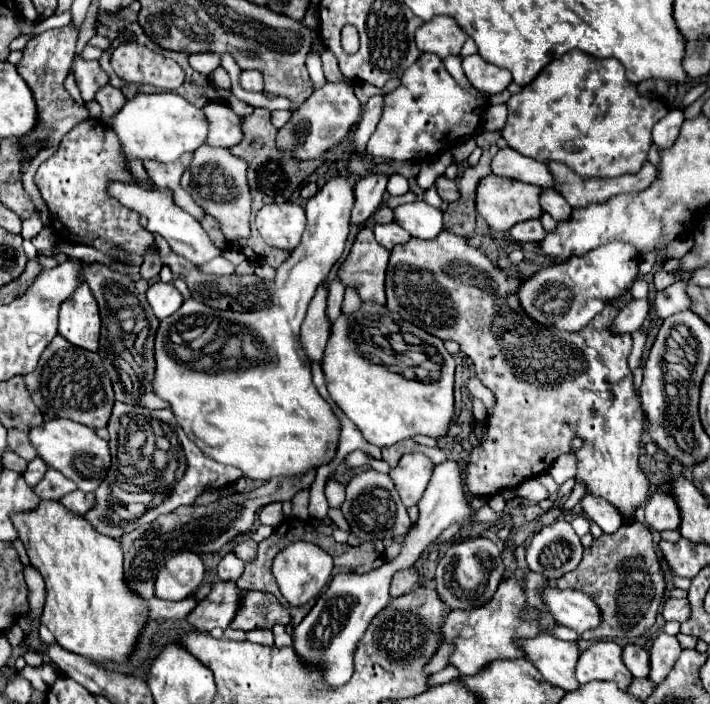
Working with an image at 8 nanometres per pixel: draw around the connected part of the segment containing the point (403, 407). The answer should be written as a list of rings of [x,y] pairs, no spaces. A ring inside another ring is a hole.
[[[363,302],[359,310],[355,310],[353,314],[341,312],[339,318],[333,322],[331,336],[321,360],[327,390],[331,400],[359,428],[359,432],[369,444],[385,448],[417,434],[441,438],[447,432],[447,426],[453,416],[455,360],[445,350],[439,338],[427,334],[425,330],[419,330],[419,338],[427,344],[421,344],[417,336],[409,336],[409,324],[401,322],[395,312],[389,312],[387,306],[381,306],[377,302]],[[409,352],[427,354],[429,362],[433,362],[435,366],[433,372],[429,370],[429,380],[437,382],[425,384],[401,376],[405,374],[405,370],[413,368],[409,364]],[[441,356],[445,360],[445,372],[441,372]]]

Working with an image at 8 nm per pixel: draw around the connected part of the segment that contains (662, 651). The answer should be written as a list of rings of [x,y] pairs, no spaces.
[[[661,632],[655,640],[653,646],[649,650],[651,654],[651,672],[649,672],[649,680],[653,684],[659,684],[669,670],[673,668],[677,656],[681,654],[681,644],[675,636],[669,636],[665,632]]]

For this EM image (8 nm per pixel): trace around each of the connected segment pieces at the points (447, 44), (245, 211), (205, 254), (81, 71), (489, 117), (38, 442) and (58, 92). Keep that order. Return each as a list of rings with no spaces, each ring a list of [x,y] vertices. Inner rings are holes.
[[[435,16],[431,22],[425,22],[421,28],[417,28],[415,40],[421,52],[433,52],[439,58],[447,58],[461,52],[467,34],[457,26],[453,18]]]
[[[199,146],[193,154],[191,166],[185,170],[181,178],[181,186],[191,194],[195,204],[199,204],[209,216],[213,216],[225,238],[235,244],[239,238],[251,236],[251,208],[253,198],[247,184],[247,164],[245,160],[233,156],[225,148],[213,148],[213,146]]]
[[[115,182],[109,186],[109,192],[113,198],[117,198],[123,206],[139,212],[141,216],[145,216],[149,220],[149,232],[155,232],[155,234],[161,234],[167,244],[171,246],[171,250],[179,256],[183,256],[185,260],[189,260],[191,264],[195,266],[203,266],[207,264],[209,260],[217,258],[221,254],[221,250],[211,242],[211,238],[205,234],[205,230],[201,228],[201,224],[191,216],[187,214],[185,210],[181,210],[175,202],[173,202],[173,191],[166,189],[161,191],[159,189],[144,190],[138,185],[121,184],[121,182]]]
[[[79,56],[76,59],[72,65],[76,84],[81,90],[83,100],[93,100],[95,92],[109,83],[109,76],[98,61],[85,61]]]
[[[503,104],[501,106],[489,106],[485,112],[485,118],[483,118],[483,128],[491,130],[491,132],[503,130],[505,120],[507,120],[507,106],[503,106]]]
[[[55,418],[47,420],[37,428],[29,430],[29,440],[35,446],[39,458],[45,460],[45,464],[53,470],[59,470],[63,476],[73,480],[79,490],[83,492],[93,492],[105,478],[105,472],[111,464],[111,454],[109,454],[109,444],[95,434],[95,430],[81,426],[73,420],[67,418]]]
[[[69,24],[65,28],[57,28],[57,30],[45,30],[39,36],[33,36],[25,50],[23,50],[23,58],[17,64],[17,72],[19,76],[27,82],[27,86],[33,92],[33,98],[37,102],[37,110],[39,110],[39,124],[37,128],[21,138],[23,142],[39,142],[45,140],[47,146],[53,146],[55,142],[59,144],[63,140],[63,136],[81,120],[89,118],[89,112],[85,106],[75,104],[75,100],[67,94],[67,90],[63,88],[63,80],[71,70],[71,62],[75,58],[75,46],[77,46],[77,36],[79,30]]]

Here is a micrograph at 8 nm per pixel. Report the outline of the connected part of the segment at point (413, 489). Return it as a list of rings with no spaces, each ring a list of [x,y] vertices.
[[[411,452],[405,454],[397,468],[391,470],[391,480],[401,496],[401,502],[409,508],[415,506],[419,502],[419,498],[423,496],[429,480],[431,480],[431,472],[433,472],[433,462],[421,454],[421,452]]]

